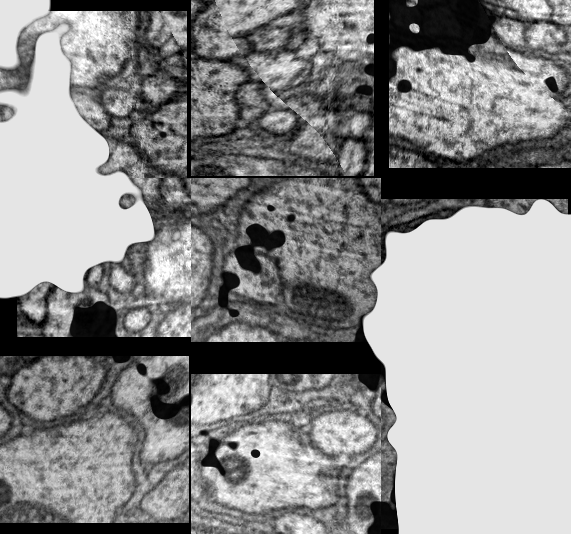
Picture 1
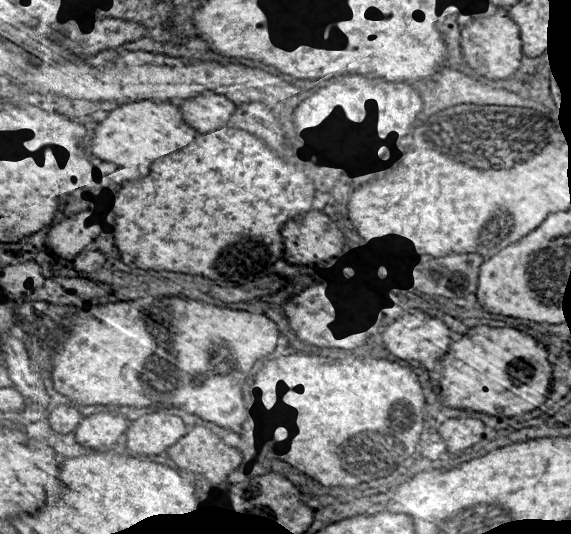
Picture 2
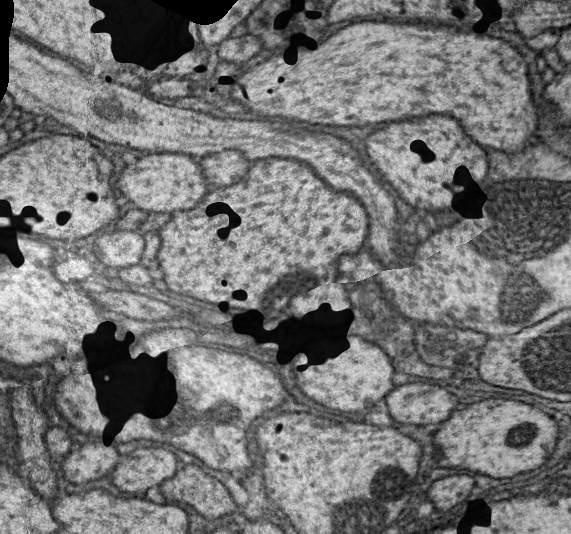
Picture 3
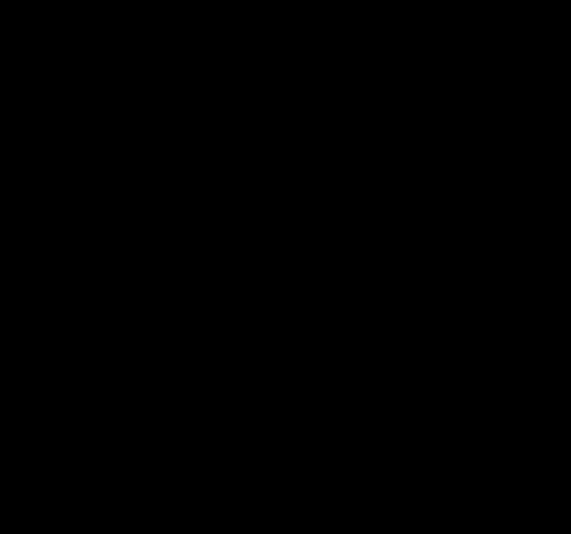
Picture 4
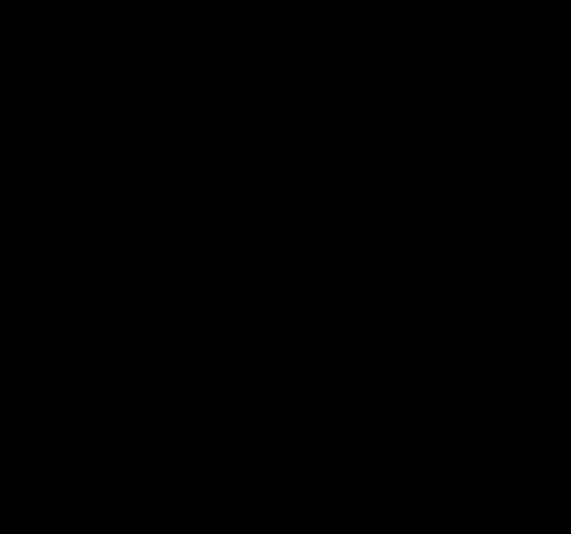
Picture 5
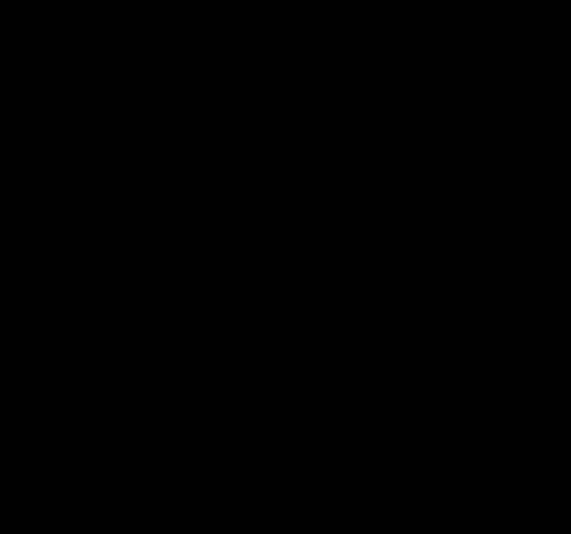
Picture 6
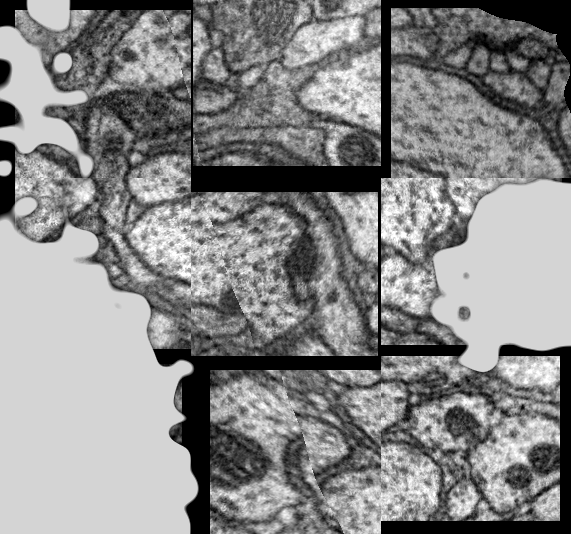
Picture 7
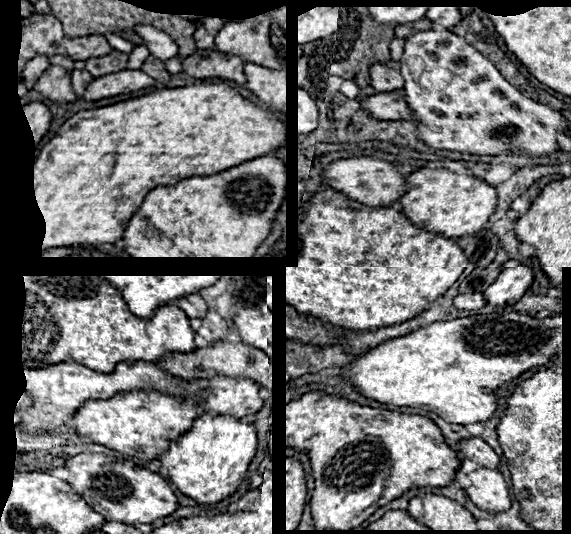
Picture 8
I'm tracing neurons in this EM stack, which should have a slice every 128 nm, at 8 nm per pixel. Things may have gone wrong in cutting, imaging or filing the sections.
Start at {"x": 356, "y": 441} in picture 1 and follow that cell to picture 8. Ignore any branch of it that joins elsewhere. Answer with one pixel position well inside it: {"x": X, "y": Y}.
{"x": 117, "y": 490}

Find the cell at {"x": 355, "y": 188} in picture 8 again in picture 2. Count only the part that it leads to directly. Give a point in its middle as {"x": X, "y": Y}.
{"x": 208, "y": 113}

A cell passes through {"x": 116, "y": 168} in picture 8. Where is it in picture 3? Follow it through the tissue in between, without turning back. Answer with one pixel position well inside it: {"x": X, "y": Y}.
{"x": 368, "y": 75}

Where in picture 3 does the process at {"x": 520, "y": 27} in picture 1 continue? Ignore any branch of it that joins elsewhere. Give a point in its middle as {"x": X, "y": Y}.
{"x": 238, "y": 50}

